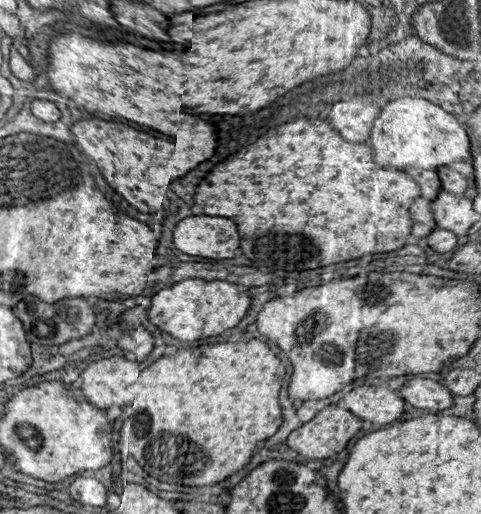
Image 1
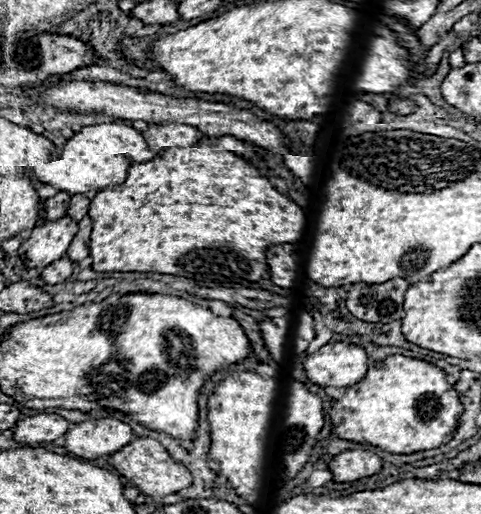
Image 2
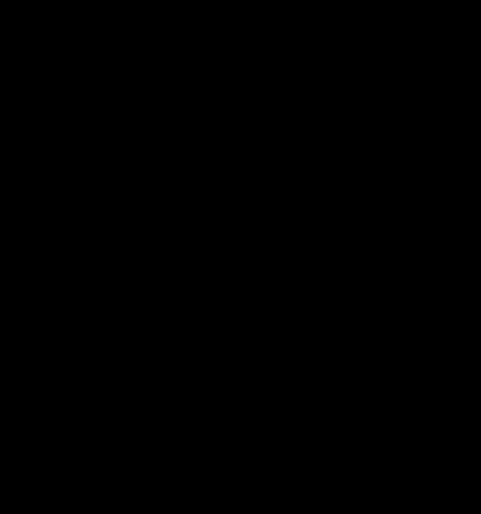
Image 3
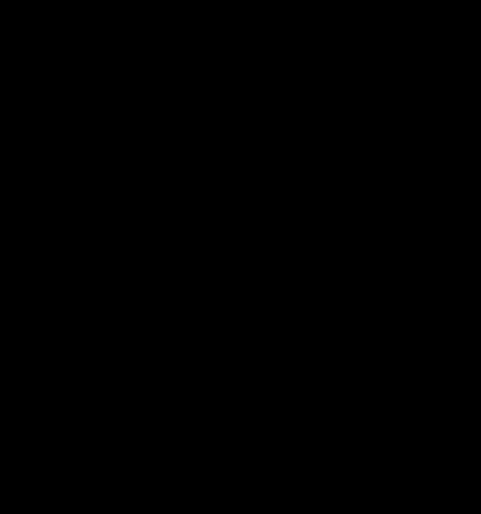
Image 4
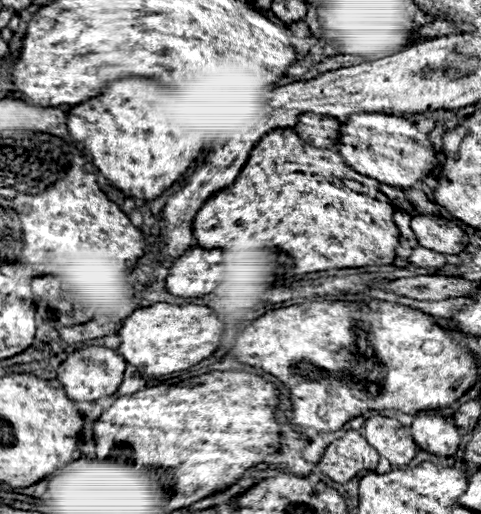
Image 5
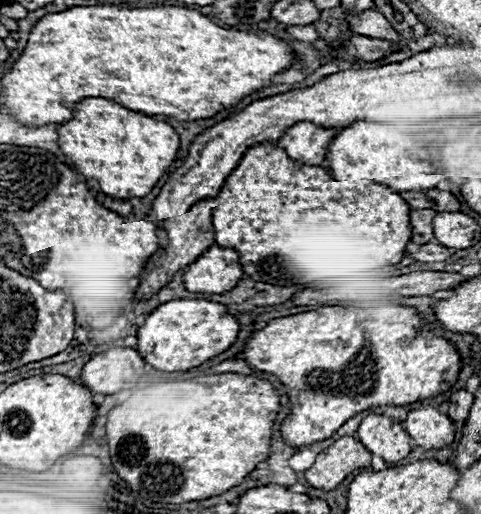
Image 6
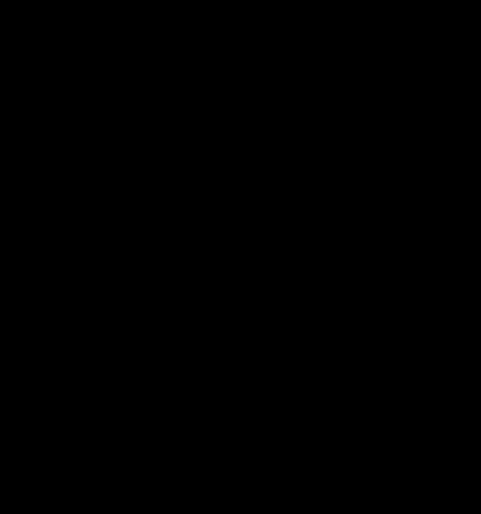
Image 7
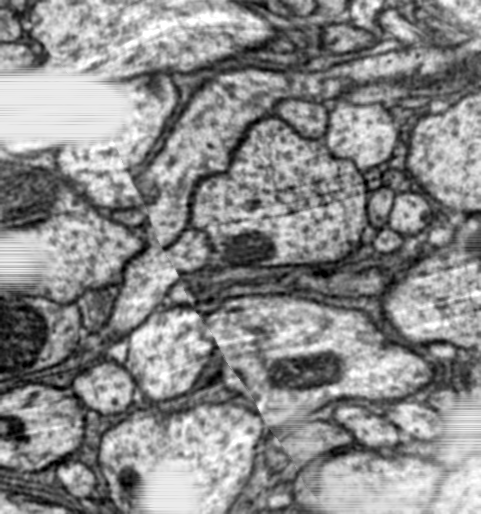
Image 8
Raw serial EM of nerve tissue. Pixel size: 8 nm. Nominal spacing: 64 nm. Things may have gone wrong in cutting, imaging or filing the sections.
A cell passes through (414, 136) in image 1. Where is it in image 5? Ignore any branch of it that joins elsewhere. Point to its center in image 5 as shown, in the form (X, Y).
(380, 148)

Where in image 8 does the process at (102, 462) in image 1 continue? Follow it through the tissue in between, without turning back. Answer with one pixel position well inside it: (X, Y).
(46, 425)

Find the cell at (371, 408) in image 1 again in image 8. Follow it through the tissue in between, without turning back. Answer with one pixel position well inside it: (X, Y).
(371, 430)

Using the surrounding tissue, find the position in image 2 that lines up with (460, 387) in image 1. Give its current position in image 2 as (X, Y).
(3, 419)

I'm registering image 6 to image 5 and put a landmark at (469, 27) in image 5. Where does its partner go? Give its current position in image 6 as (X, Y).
(470, 41)

